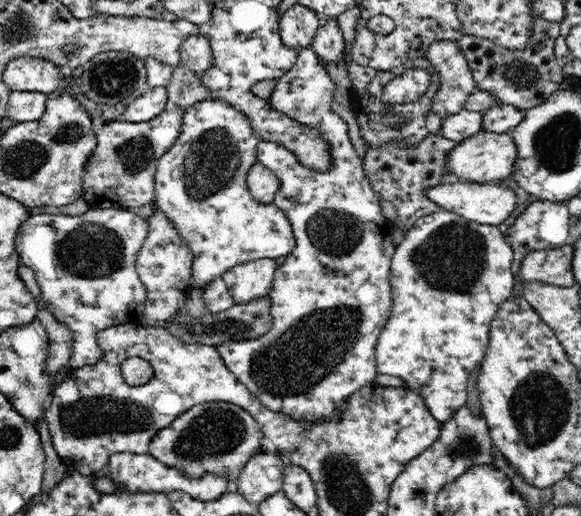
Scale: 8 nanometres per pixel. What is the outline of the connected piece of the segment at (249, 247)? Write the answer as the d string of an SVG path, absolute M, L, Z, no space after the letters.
M207 99L184 110L184 123L177 142L159 158L156 168L154 205L165 213L177 234L185 240L193 254L190 288L203 287L222 277L235 266L258 259L277 259L289 256L297 246L291 220L272 202L257 202L248 190L246 176L258 161L256 148L260 140L253 135L253 127L245 115L229 106L223 99Z

